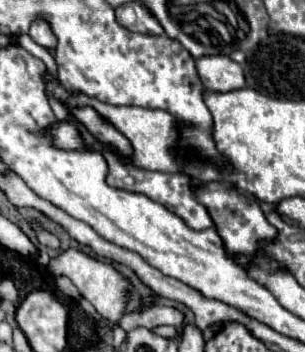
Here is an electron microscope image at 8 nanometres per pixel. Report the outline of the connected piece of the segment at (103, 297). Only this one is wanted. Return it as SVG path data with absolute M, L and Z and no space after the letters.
M71 248L71 250L61 252L57 258L51 258L49 270L55 276L61 276L61 274L67 276L79 288L79 292L95 306L95 310L101 316L105 316L105 318L109 318L113 322L117 322L123 316L123 312L125 312L125 290L129 288L129 282L111 264L99 262L99 260Z

